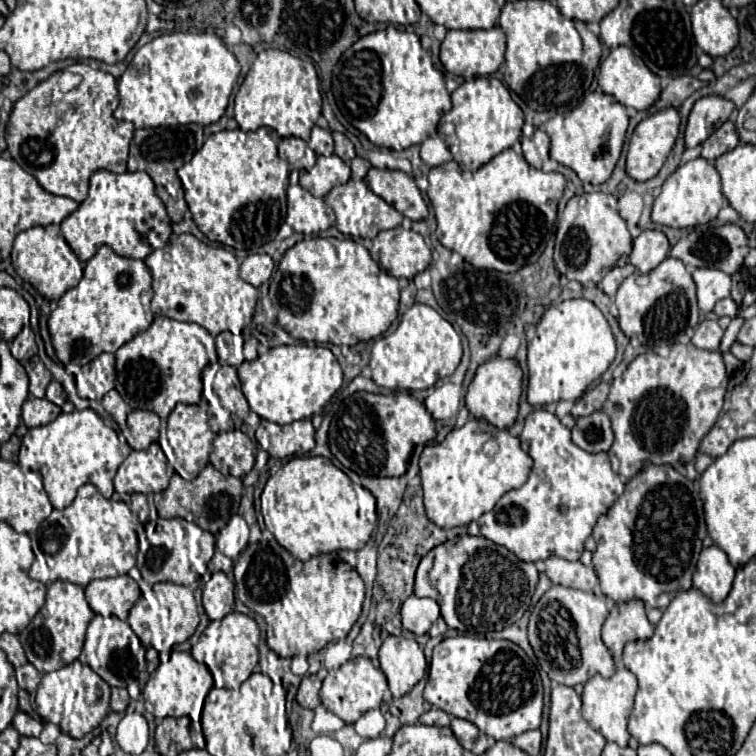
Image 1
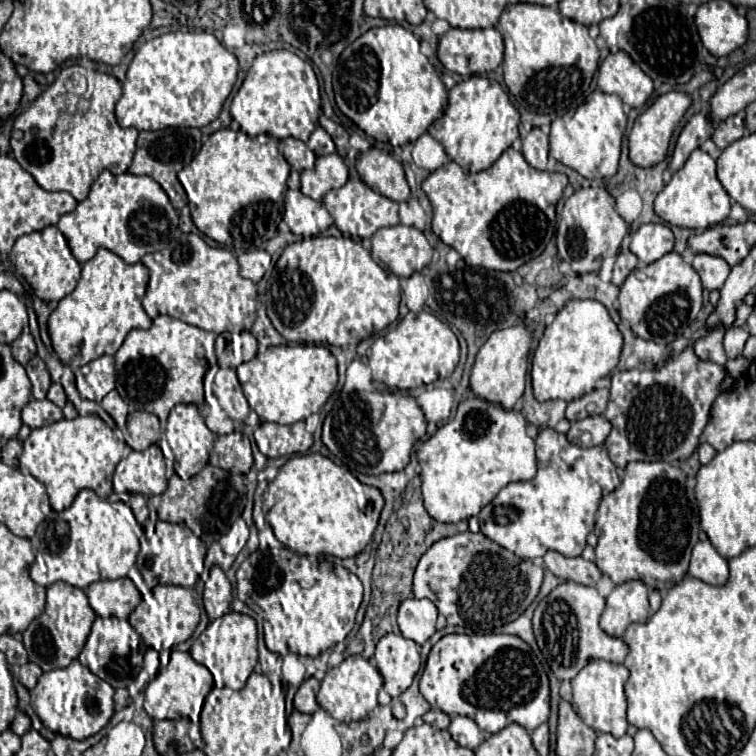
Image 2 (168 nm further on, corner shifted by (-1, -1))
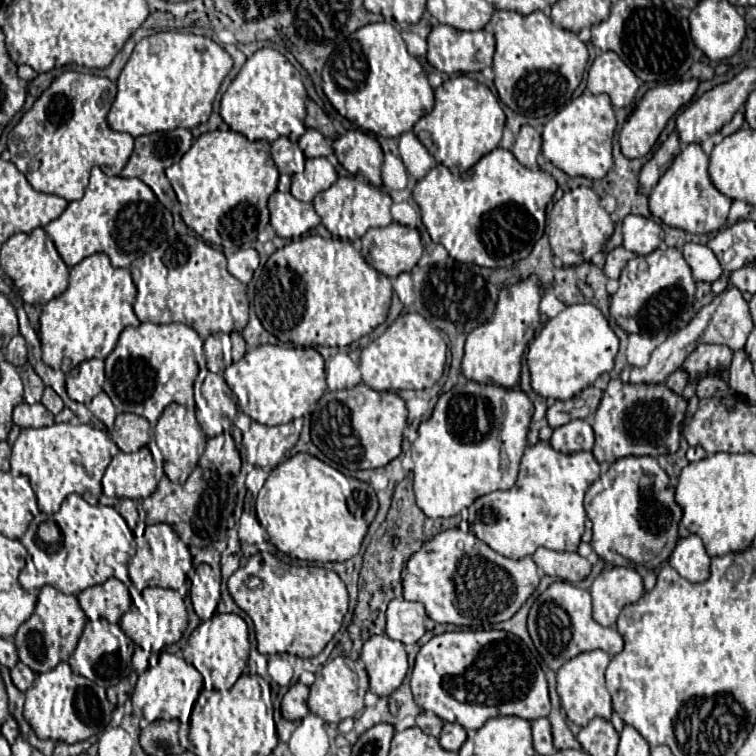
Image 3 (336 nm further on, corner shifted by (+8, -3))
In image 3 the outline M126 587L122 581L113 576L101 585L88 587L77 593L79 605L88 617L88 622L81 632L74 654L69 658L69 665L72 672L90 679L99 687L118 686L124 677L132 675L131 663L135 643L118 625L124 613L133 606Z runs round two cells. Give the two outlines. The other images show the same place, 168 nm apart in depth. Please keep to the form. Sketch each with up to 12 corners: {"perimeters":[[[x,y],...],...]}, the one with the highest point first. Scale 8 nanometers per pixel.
{"perimeters":[[[110,577],[77,593],[88,621],[118,624],[133,606]],[[88,621],[69,658],[99,687],[132,675],[135,643],[118,624]]]}

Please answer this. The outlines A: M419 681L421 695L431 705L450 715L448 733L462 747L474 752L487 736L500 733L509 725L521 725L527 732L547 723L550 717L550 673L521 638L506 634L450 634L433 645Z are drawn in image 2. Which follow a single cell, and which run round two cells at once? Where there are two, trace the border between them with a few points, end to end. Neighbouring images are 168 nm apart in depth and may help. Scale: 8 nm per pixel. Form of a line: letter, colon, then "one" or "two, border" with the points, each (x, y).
A: two, border (451, 717), (453, 715), (468, 716), (487, 735)

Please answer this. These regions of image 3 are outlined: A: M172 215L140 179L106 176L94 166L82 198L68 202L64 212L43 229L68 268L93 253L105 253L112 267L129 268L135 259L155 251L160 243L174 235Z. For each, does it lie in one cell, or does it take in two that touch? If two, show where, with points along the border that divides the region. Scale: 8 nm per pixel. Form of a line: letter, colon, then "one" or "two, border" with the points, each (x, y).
A: one

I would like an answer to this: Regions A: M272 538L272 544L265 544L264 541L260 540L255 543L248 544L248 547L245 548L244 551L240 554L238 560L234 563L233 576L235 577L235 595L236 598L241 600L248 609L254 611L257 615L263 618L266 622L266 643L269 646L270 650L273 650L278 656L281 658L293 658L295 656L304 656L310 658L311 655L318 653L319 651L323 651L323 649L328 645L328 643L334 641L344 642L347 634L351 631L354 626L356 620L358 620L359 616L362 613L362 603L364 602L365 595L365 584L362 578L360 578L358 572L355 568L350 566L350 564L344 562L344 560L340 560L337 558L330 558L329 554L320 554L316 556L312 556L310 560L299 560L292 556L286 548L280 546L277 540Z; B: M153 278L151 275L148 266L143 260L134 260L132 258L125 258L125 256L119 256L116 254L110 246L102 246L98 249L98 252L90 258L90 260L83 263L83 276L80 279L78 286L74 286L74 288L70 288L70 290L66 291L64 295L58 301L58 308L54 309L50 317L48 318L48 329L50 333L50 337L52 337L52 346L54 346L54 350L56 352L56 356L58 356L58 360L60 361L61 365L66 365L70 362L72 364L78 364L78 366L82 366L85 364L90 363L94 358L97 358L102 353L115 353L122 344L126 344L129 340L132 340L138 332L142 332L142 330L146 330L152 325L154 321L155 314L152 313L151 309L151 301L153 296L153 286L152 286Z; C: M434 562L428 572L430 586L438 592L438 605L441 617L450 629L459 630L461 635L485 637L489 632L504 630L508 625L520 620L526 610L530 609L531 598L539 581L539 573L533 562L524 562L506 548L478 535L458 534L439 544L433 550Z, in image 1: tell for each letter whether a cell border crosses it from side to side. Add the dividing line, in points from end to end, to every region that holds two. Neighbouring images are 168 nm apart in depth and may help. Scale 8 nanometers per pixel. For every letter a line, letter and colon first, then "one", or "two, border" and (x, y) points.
A: one
B: one
C: one

